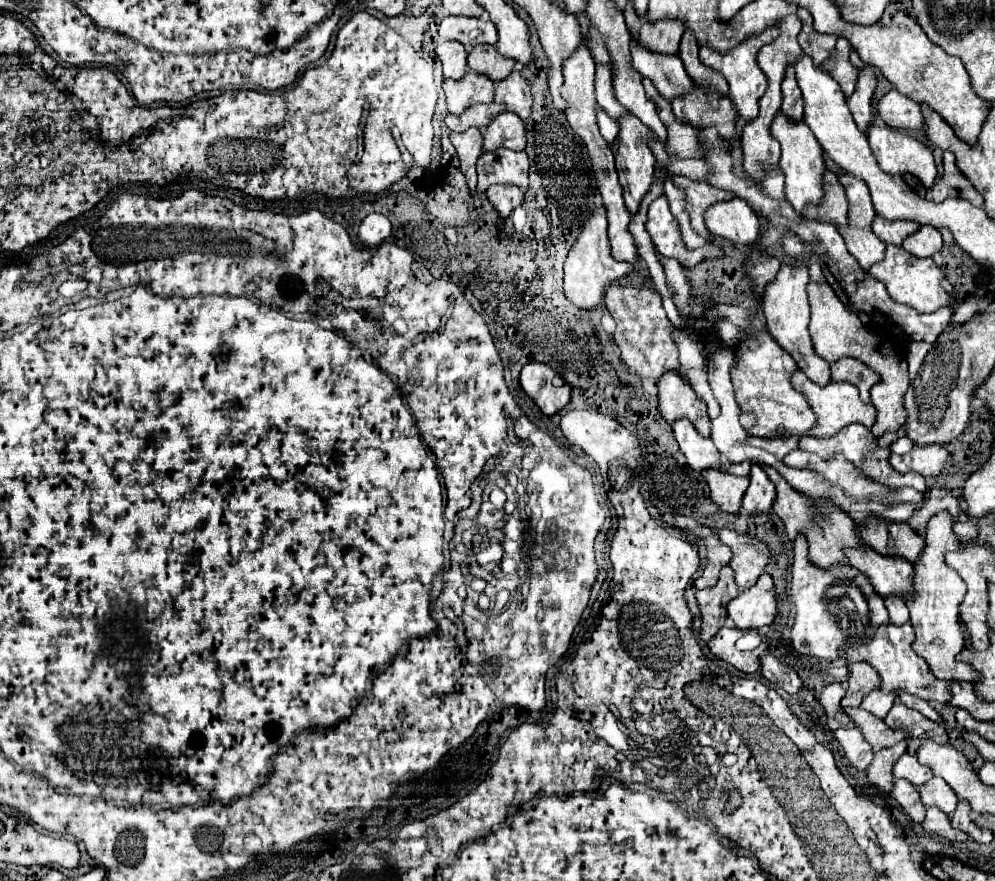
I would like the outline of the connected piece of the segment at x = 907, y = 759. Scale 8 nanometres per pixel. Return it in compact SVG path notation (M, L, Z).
M903 753L901 757L899 757L899 761L895 763L895 767L893 767L893 775L895 775L895 779L899 779L899 777L903 777L903 779L909 779L913 785L923 785L923 783L927 783L931 777L933 777L933 773L931 773L931 769L927 769L927 767L923 767L919 761L917 761L917 757L915 755L909 755L909 753Z

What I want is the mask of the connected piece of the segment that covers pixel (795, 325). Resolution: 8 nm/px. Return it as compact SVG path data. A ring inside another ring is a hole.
M783 263L775 281L767 285L765 297L763 297L763 311L767 317L767 329L773 335L773 339L795 359L797 369L803 371L813 383L817 385L827 385L831 381L831 371L829 363L819 359L819 355L813 351L813 343L809 337L809 303L807 303L807 287L809 283L809 273L807 265L789 265Z

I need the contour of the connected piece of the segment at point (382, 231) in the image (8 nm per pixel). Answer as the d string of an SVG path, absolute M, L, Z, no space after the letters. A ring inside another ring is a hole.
M379 213L367 215L359 227L359 239L367 247L375 247L383 243L389 235L391 235L391 223L385 215L379 215Z

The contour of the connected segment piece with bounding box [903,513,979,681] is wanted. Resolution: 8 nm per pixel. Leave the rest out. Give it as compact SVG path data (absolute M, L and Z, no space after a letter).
M937 513L937 517L931 517L931 521L927 523L925 529L925 549L923 549L923 557L919 557L919 565L915 565L913 571L913 585L911 585L911 593L907 593L905 605L909 607L911 613L911 625L915 629L915 643L913 649L929 663L931 671L935 677L945 679L945 681L977 681L979 673L969 665L969 663L959 663L955 657L957 653L961 653L963 649L963 633L961 633L961 625L959 625L959 605L965 597L965 583L961 581L961 577L955 573L955 569L951 569L945 563L945 553L949 553L951 549L959 549L959 537L955 537L953 533L953 517L949 513Z

